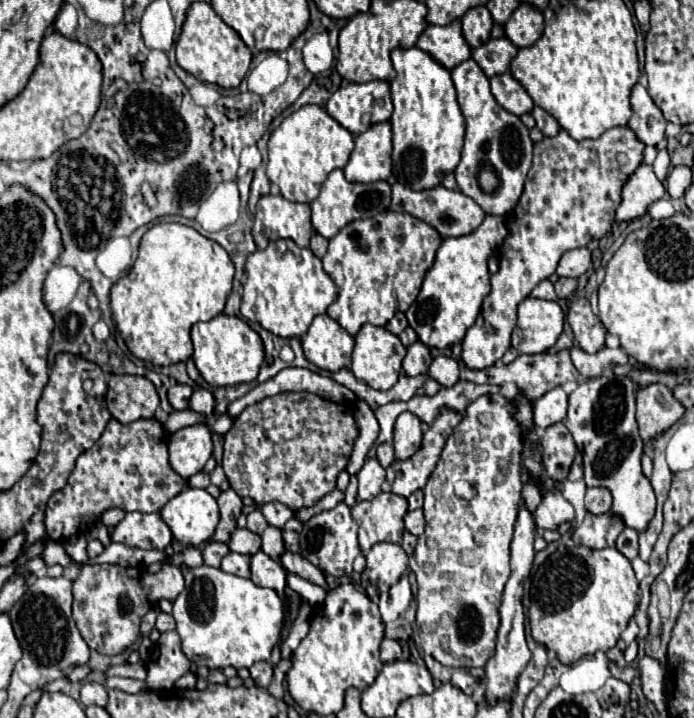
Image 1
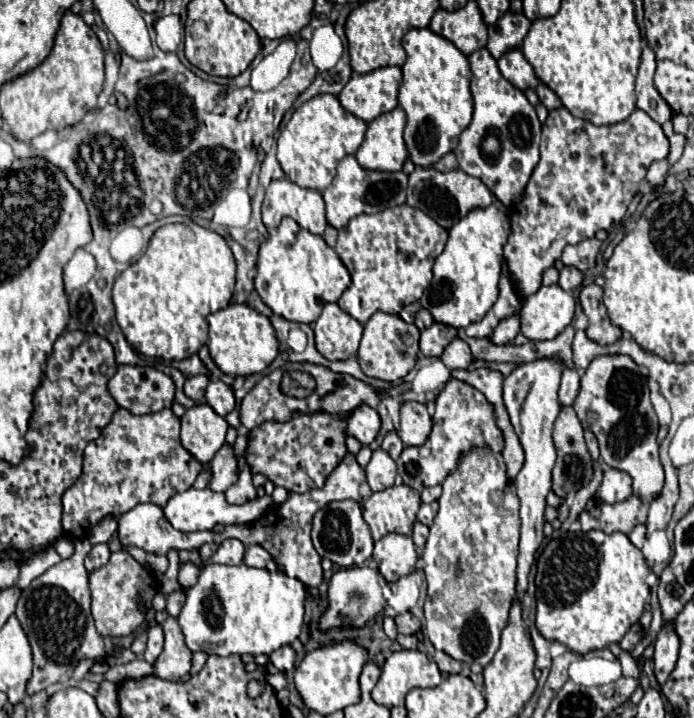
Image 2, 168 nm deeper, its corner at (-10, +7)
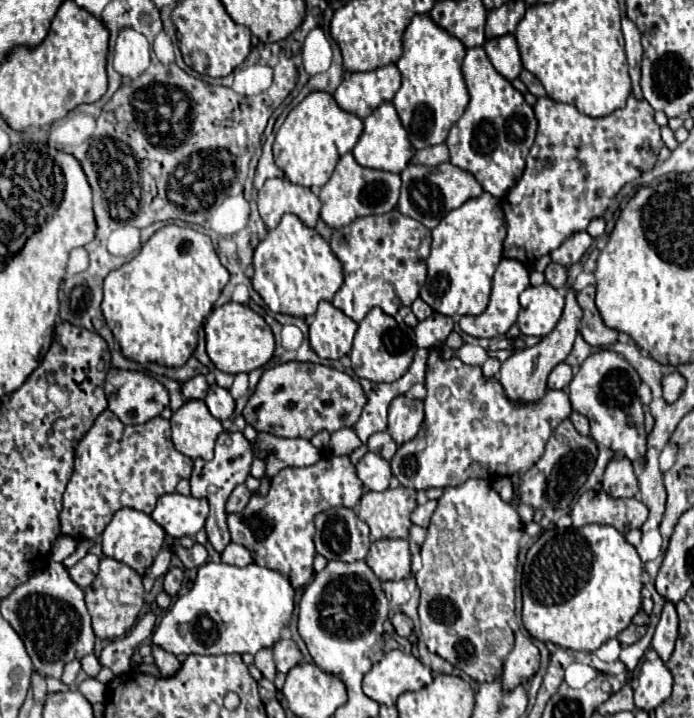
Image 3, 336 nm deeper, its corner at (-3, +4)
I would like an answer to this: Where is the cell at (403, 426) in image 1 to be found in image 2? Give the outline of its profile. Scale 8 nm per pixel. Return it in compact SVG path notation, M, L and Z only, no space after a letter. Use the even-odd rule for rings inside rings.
M403 402L401 426L397 430L405 446L423 446L431 432L431 416L421 402Z

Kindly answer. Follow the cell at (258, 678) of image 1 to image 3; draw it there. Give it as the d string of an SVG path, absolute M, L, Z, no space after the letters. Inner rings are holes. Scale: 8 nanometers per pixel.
M280 639L280 643L276 643L276 647L272 647L272 651L274 651L276 669L280 673L288 673L302 659L302 653L292 639Z

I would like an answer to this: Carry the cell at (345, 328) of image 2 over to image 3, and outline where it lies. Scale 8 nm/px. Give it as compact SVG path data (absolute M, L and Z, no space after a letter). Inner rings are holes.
M322 301L310 321L310 345L320 359L340 359L350 353L358 325L332 303Z

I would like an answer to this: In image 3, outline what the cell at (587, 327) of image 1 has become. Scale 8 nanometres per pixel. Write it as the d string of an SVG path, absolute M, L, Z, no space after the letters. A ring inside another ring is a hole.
M590 285L590 287L584 287L582 291L578 291L576 299L584 311L584 317L580 321L580 333L586 343L600 349L600 347L610 347L612 343L616 343L618 331L604 325L598 309L594 305L594 293L596 293L596 289Z

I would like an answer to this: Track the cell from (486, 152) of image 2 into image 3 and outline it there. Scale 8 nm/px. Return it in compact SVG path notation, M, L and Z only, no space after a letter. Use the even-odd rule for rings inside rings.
M484 47L466 51L462 73L470 93L470 103L446 139L450 163L472 173L486 193L502 199L524 173L526 155L536 137L536 117L522 93L492 67Z

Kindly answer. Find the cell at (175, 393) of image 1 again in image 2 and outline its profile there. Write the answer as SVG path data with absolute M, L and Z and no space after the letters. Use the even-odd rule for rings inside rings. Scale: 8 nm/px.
M191 376L187 378L185 382L185 394L191 398L191 400L201 400L205 398L205 388L209 384L209 378L207 376Z

